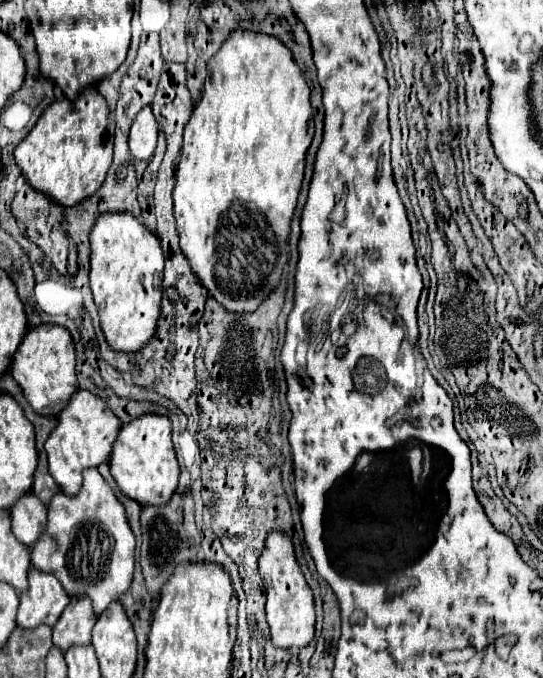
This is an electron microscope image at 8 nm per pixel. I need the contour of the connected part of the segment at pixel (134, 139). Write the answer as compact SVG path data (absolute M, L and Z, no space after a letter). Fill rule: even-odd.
M144 107L136 115L130 129L130 139L128 139L130 153L140 161L150 161L156 149L156 137L158 137L158 121L152 115L152 109Z

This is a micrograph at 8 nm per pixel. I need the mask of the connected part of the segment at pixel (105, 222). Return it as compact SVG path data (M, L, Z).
M128 213L100 215L92 227L90 243L90 289L94 293L104 337L114 351L140 351L154 337L162 313L162 245L154 233Z

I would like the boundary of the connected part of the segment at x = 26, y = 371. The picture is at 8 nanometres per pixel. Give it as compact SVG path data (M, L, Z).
M40 325L40 327L32 327L22 339L14 355L10 373L22 387L24 397L30 401L36 413L44 417L56 417L66 407L72 393L78 389L74 365L76 365L76 353L68 329L60 325Z

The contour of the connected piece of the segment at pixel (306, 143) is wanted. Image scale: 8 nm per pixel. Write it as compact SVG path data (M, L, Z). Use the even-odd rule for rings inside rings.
M234 31L228 41L222 45L220 53L216 53L208 63L208 77L204 83L202 97L192 113L192 119L188 121L184 129L184 145L180 163L176 169L176 185L174 185L174 217L180 231L180 247L184 255L188 257L194 275L198 281L206 287L210 297L214 297L222 307L226 307L232 313L250 313L256 311L258 305L264 301L266 295L270 295L282 277L282 269L288 261L288 235L290 235L290 221L294 215L298 191L304 179L306 169L306 153L314 139L314 127L312 127L312 105L310 105L310 87L298 69L298 65L292 59L292 53L288 47L284 47L276 37L264 35L264 33L252 33L252 31Z

